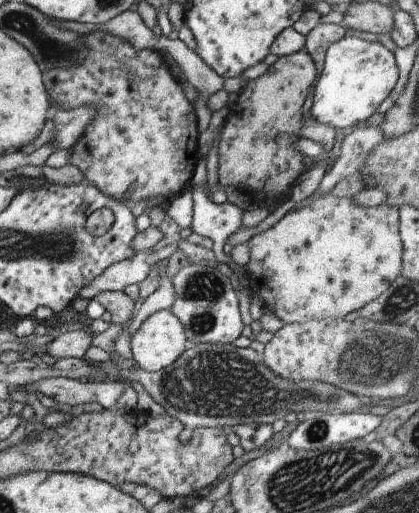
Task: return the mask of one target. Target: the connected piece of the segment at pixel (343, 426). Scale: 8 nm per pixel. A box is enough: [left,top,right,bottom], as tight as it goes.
[287,411,382,451]

